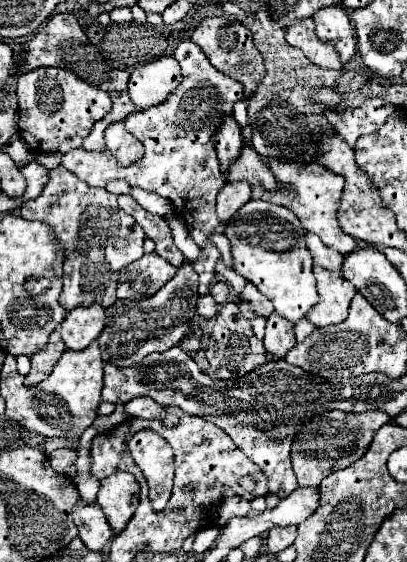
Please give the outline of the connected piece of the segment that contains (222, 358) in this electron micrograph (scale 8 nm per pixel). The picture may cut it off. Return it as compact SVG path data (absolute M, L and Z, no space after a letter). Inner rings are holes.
M226 303L226 305L220 307L220 311L216 315L214 329L212 329L210 339L208 339L206 359L210 361L210 367L212 367L212 371L218 379L234 379L234 377L246 375L248 371L266 363L264 345L252 333L250 323L244 317L240 317L240 311L238 311L236 303Z

